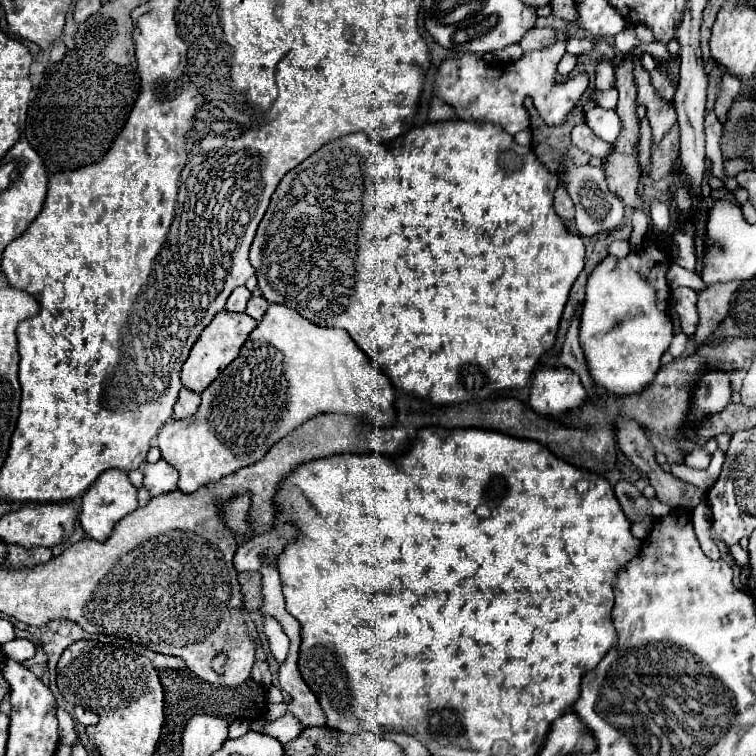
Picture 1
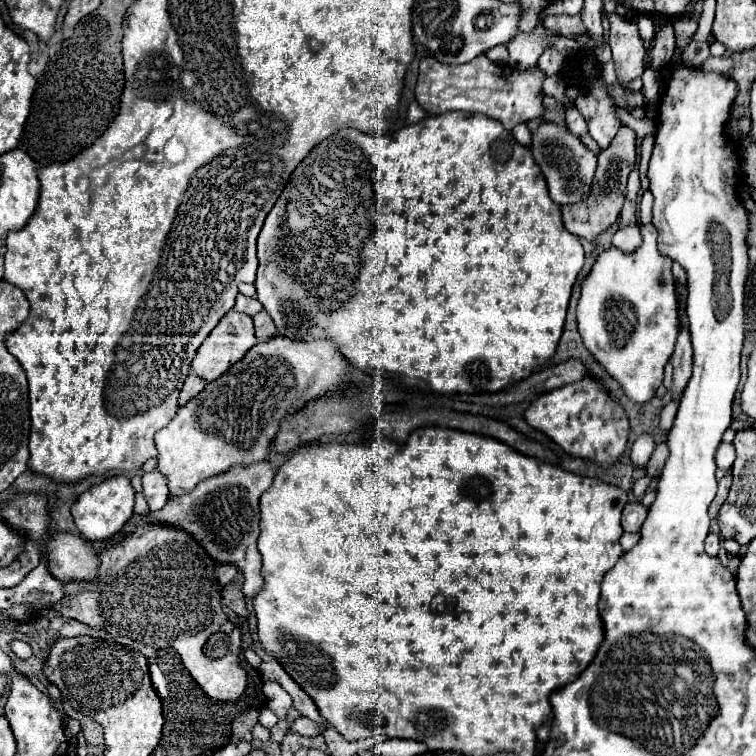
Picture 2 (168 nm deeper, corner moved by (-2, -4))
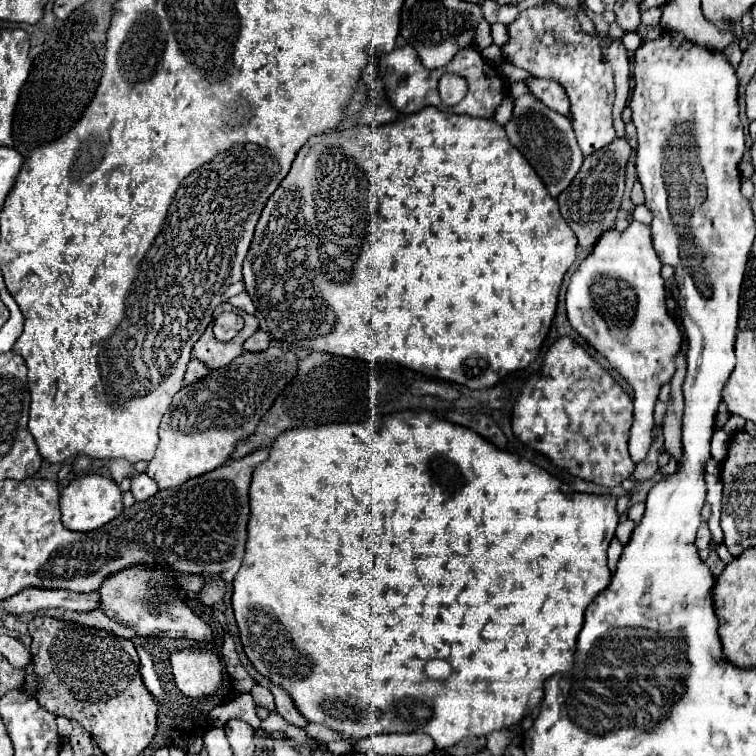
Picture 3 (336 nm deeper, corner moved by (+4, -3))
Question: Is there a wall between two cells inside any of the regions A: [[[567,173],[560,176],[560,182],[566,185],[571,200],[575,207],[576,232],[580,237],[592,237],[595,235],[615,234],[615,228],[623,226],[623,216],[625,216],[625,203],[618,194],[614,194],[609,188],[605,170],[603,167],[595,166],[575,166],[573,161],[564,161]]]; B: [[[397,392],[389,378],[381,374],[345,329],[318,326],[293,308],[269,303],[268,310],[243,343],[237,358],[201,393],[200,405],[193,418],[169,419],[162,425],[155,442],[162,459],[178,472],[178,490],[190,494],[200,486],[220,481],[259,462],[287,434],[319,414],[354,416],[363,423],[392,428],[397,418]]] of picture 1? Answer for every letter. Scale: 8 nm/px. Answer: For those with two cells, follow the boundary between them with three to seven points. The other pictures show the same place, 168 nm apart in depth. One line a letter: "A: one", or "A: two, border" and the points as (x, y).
A: one
B: one

